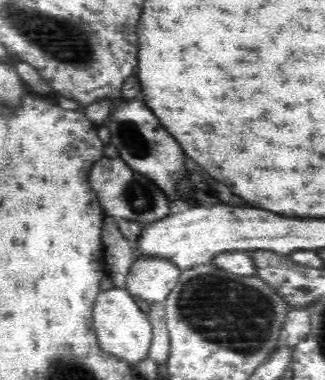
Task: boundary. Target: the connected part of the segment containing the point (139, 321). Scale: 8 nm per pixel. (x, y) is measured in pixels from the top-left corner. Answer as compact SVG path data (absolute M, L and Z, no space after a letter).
M110 288L97 297L93 309L94 330L99 340L99 347L104 351L128 362L136 364L149 358L153 327L144 305L138 303L124 288Z

